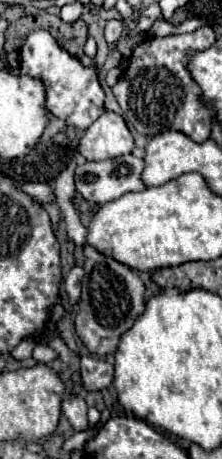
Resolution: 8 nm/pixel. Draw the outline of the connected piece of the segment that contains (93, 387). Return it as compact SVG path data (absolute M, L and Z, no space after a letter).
M93 357L81 359L81 377L83 387L89 391L101 391L113 381L113 365L107 361L99 361Z

